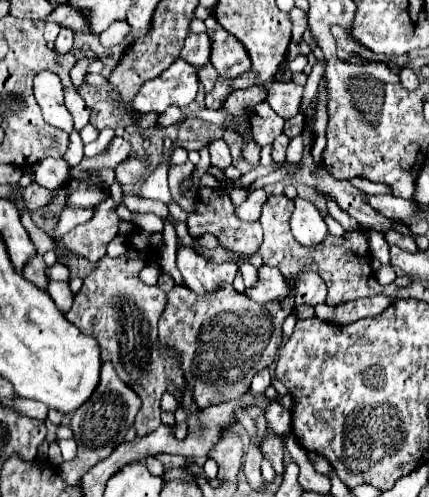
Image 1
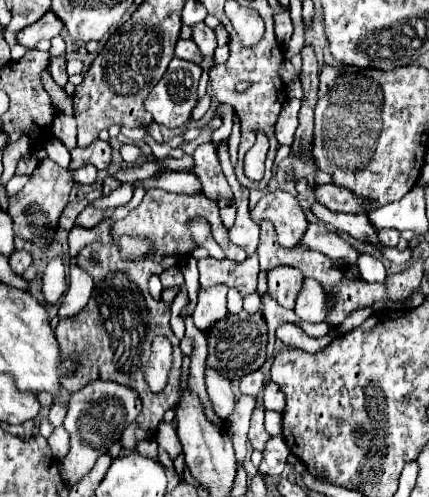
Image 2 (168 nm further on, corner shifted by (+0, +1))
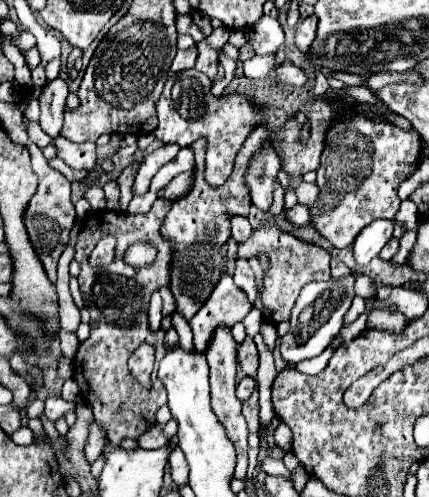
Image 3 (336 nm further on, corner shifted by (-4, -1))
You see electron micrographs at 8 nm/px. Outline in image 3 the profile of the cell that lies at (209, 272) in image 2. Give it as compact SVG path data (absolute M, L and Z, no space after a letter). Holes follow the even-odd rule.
M222 276L220 284L216 284L216 292L208 298L208 304L200 308L200 312L190 320L192 334L194 334L194 348L196 352L204 354L214 332L224 326L232 328L234 324L242 322L250 312L250 304L246 294L232 282L230 276Z

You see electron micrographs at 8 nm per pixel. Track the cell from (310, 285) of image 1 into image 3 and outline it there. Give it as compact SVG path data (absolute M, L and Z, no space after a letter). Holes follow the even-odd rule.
M262 226L260 230L252 232L252 236L238 246L240 258L254 258L254 254L264 254L270 262L270 270L266 270L262 282L262 304L264 304L264 320L270 324L278 324L288 320L290 310L296 302L296 296L300 294L300 288L312 281L327 281L330 275L330 254L314 244L302 242L286 232L280 232L274 226Z

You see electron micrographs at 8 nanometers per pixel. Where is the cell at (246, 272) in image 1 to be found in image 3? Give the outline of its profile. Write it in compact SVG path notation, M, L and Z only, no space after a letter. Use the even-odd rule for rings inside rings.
M252 308L250 314L244 318L244 326L246 326L246 334L248 336L256 336L260 330L260 322L262 322L262 314L258 308Z

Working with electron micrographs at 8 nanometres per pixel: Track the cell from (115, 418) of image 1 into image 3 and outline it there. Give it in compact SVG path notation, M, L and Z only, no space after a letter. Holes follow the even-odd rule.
M94 422L92 428L90 428L90 434L88 434L88 442L86 442L86 460L88 464L92 464L104 450L104 444L106 444L106 436L104 436L104 430L98 428L98 424Z

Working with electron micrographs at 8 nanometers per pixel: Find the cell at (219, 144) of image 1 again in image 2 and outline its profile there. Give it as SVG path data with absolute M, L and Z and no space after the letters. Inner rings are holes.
M212 142L198 146L194 152L194 160L196 160L194 174L200 178L208 200L212 200L212 202L232 200L232 190L230 190L226 176L222 174L216 146L212 146Z

